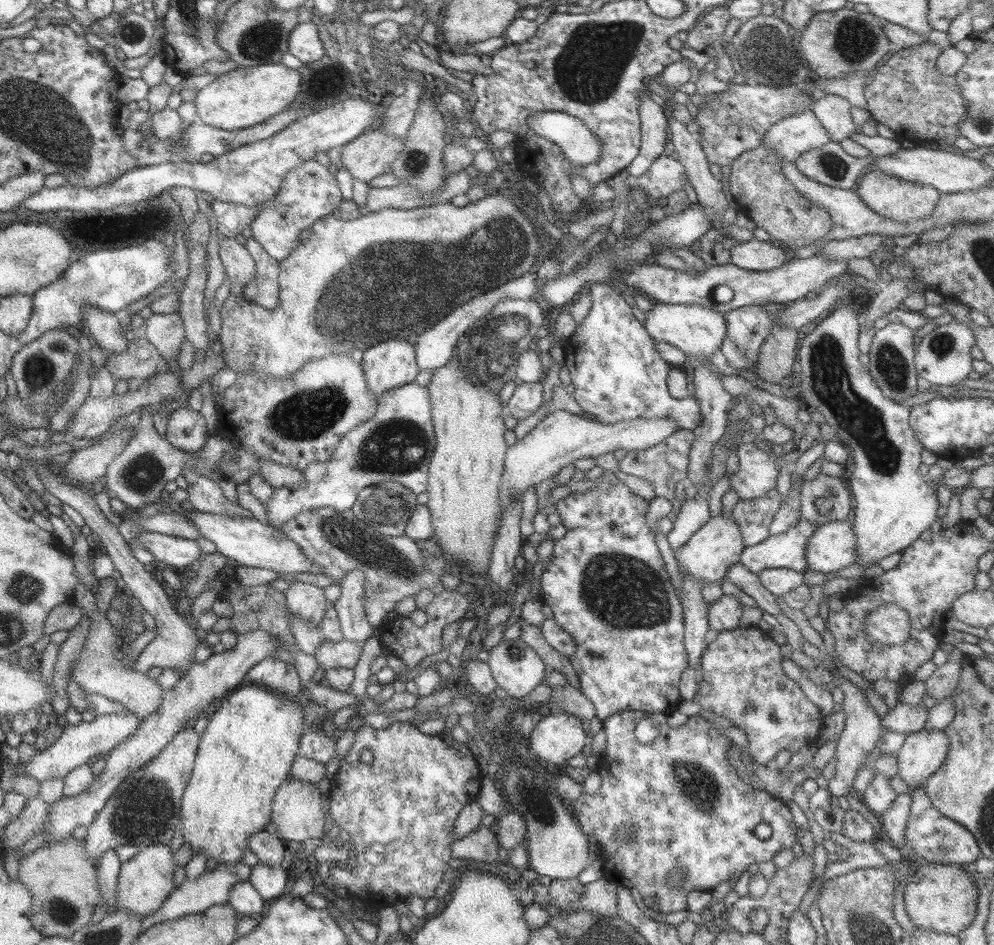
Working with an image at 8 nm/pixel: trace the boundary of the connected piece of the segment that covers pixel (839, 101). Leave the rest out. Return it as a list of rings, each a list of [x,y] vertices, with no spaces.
[[[821,95],[812,100],[809,111],[825,128],[831,142],[838,143],[849,137],[854,130],[849,108],[851,106],[839,96]]]

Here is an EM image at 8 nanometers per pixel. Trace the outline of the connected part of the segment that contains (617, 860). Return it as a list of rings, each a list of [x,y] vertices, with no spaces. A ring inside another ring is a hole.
[[[619,711],[614,715],[607,717],[602,723],[601,732],[605,733],[605,750],[601,753],[601,756],[596,762],[595,772],[601,777],[601,785],[597,788],[595,795],[580,795],[573,801],[571,811],[574,818],[579,825],[579,829],[586,834],[590,834],[595,838],[597,848],[599,849],[599,858],[602,860],[602,877],[614,884],[623,883],[627,888],[631,887],[635,889],[643,899],[644,905],[651,908],[655,912],[663,912],[667,914],[669,912],[679,912],[680,910],[686,910],[686,894],[695,890],[710,892],[719,882],[728,881],[730,878],[737,878],[743,872],[745,872],[749,864],[757,864],[758,862],[769,862],[779,852],[779,850],[787,850],[793,846],[795,842],[795,825],[787,805],[785,805],[779,798],[767,794],[765,791],[752,788],[742,782],[737,776],[735,769],[729,764],[727,760],[727,750],[731,747],[731,742],[721,736],[715,728],[711,728],[707,724],[706,720],[702,717],[688,717],[687,720],[679,726],[671,727],[663,720],[659,720],[659,734],[657,740],[648,742],[647,744],[639,744],[635,740],[633,734],[635,723],[637,723],[639,717],[641,717],[638,711]],[[757,824],[767,824],[771,828],[771,835],[769,838],[759,840],[753,830]],[[615,829],[623,829],[627,831],[623,840],[613,840],[613,833]],[[669,871],[679,871],[681,880],[679,880],[679,886],[669,886],[667,884],[667,873]]]

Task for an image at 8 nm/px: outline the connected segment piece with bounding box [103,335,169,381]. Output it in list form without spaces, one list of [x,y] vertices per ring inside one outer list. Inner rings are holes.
[[[139,335],[135,337],[125,351],[121,353],[109,355],[103,365],[113,380],[129,380],[129,378],[137,378],[143,381],[155,372],[163,372],[169,370],[169,364],[159,356],[156,348],[151,346],[143,337]]]

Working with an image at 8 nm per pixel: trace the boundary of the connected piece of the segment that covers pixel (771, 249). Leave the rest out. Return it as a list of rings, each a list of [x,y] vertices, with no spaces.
[[[751,238],[729,248],[729,264],[750,271],[765,272],[787,262],[784,252],[772,241]]]

